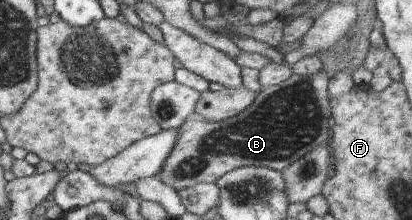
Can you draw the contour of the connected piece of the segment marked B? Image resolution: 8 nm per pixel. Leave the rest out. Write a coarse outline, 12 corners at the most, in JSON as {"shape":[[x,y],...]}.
{"shape":[[323,68],[238,115],[194,113],[154,179],[180,191],[327,145]]}

